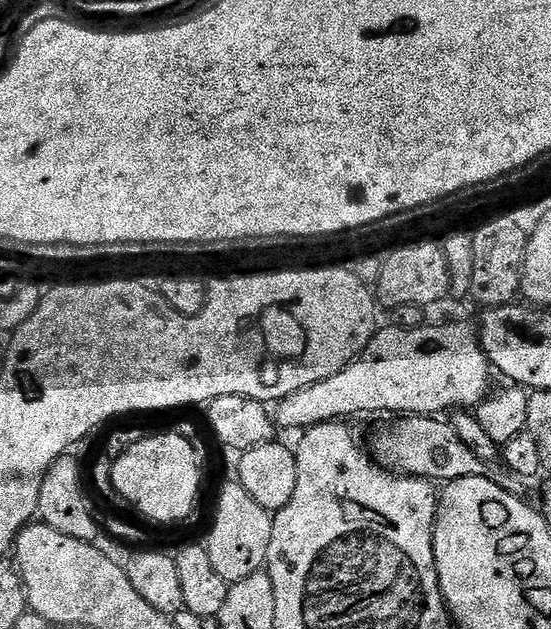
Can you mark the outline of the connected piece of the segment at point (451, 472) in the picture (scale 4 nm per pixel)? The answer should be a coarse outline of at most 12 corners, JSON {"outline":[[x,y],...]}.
{"outline":[[405,415],[375,463],[433,482],[489,475],[447,419]]}

